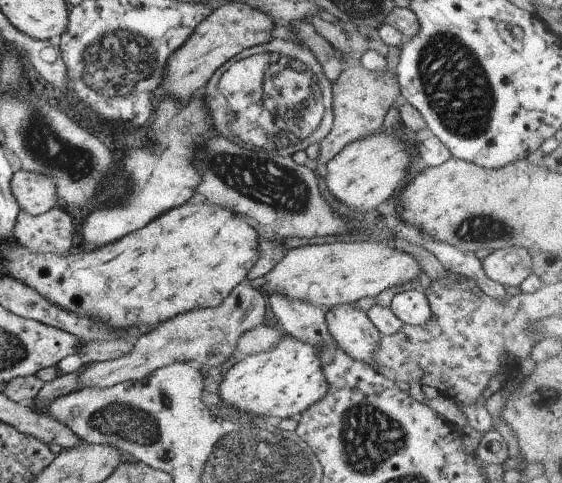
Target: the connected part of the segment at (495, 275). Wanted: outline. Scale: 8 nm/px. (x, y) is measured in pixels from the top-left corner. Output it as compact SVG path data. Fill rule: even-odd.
M520 247L495 250L481 265L485 276L504 287L518 287L533 272L531 255Z

